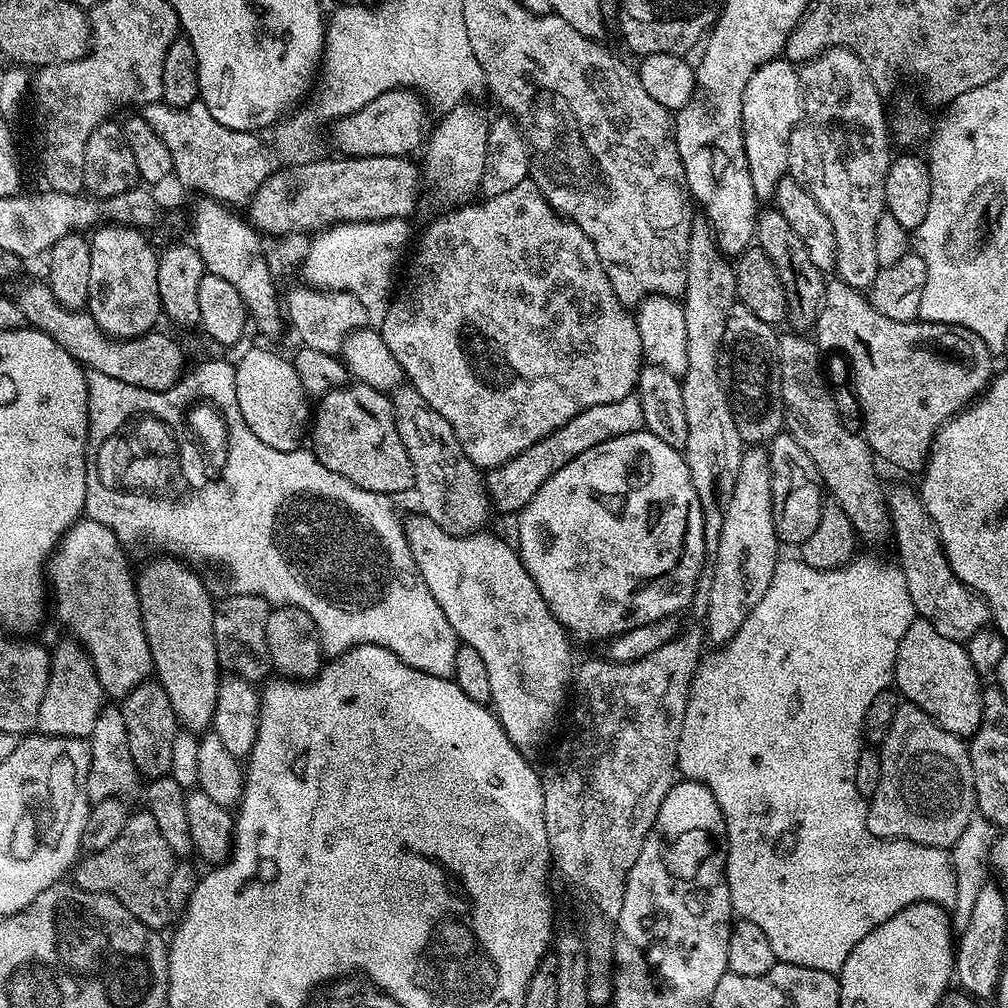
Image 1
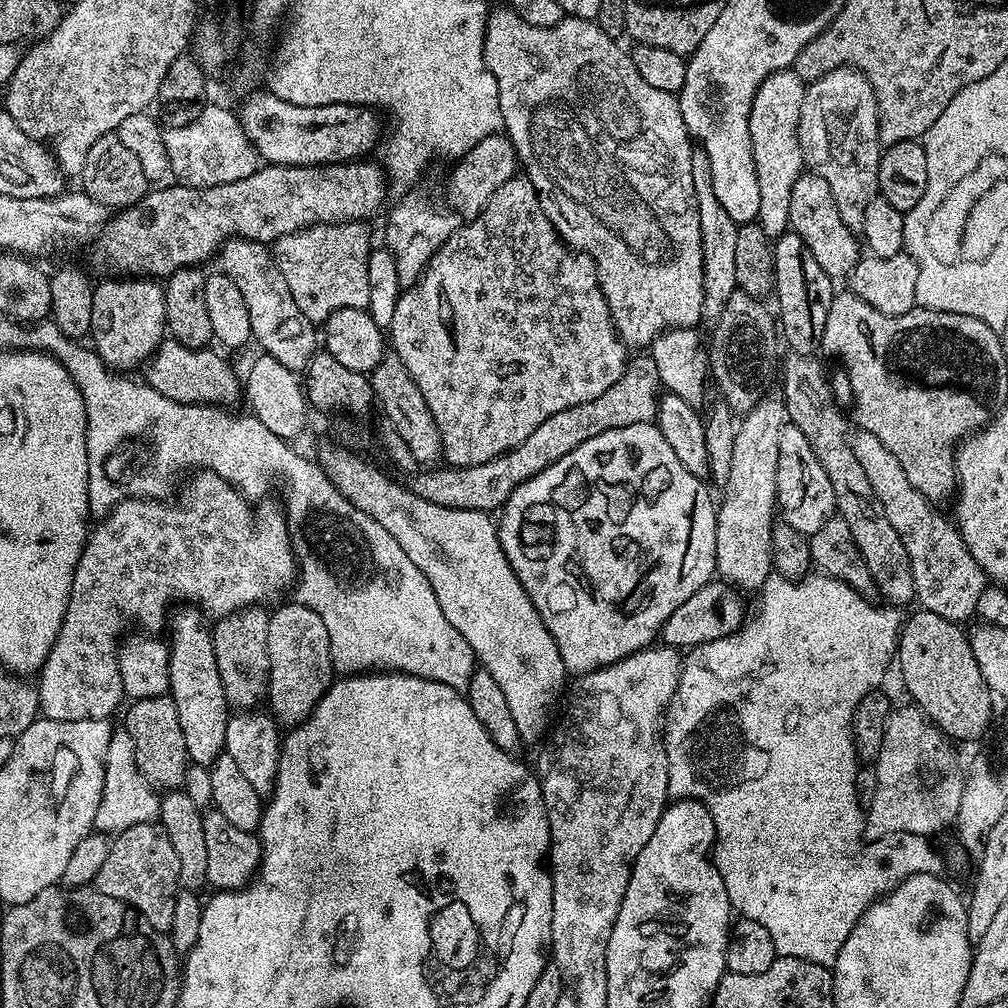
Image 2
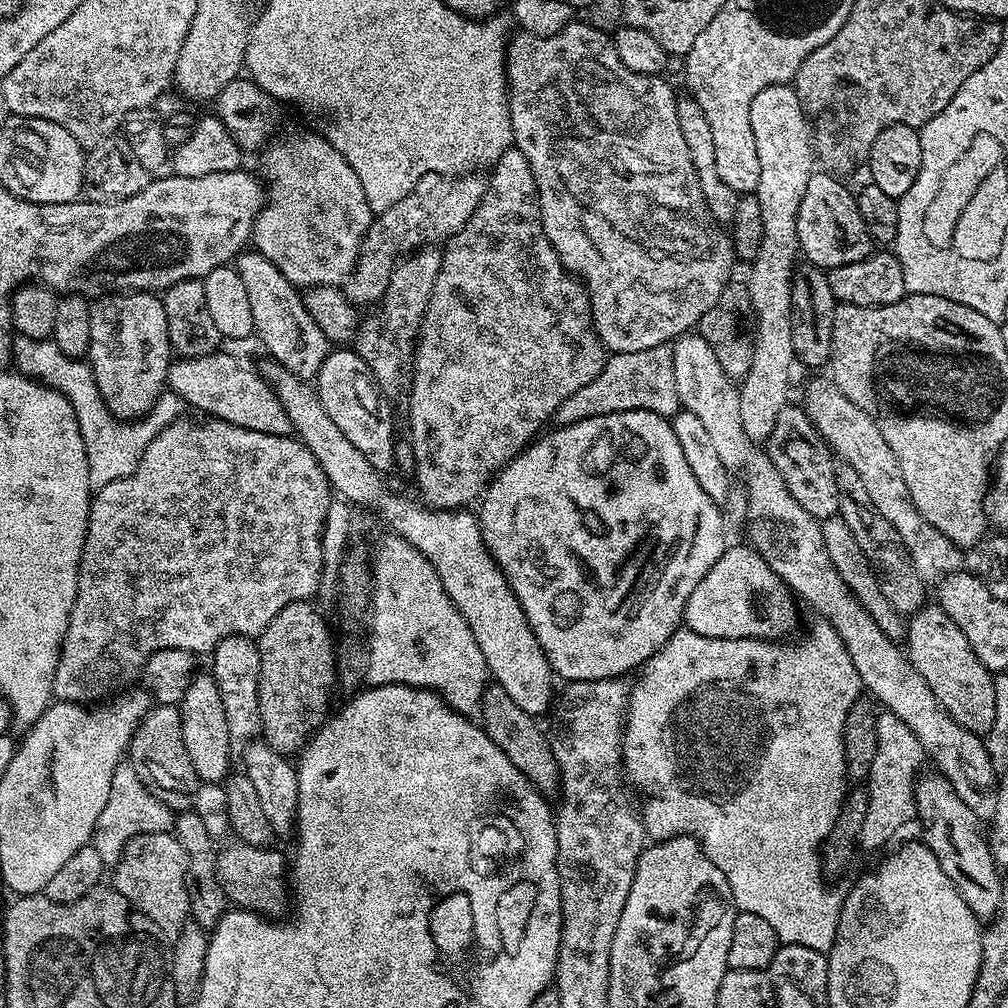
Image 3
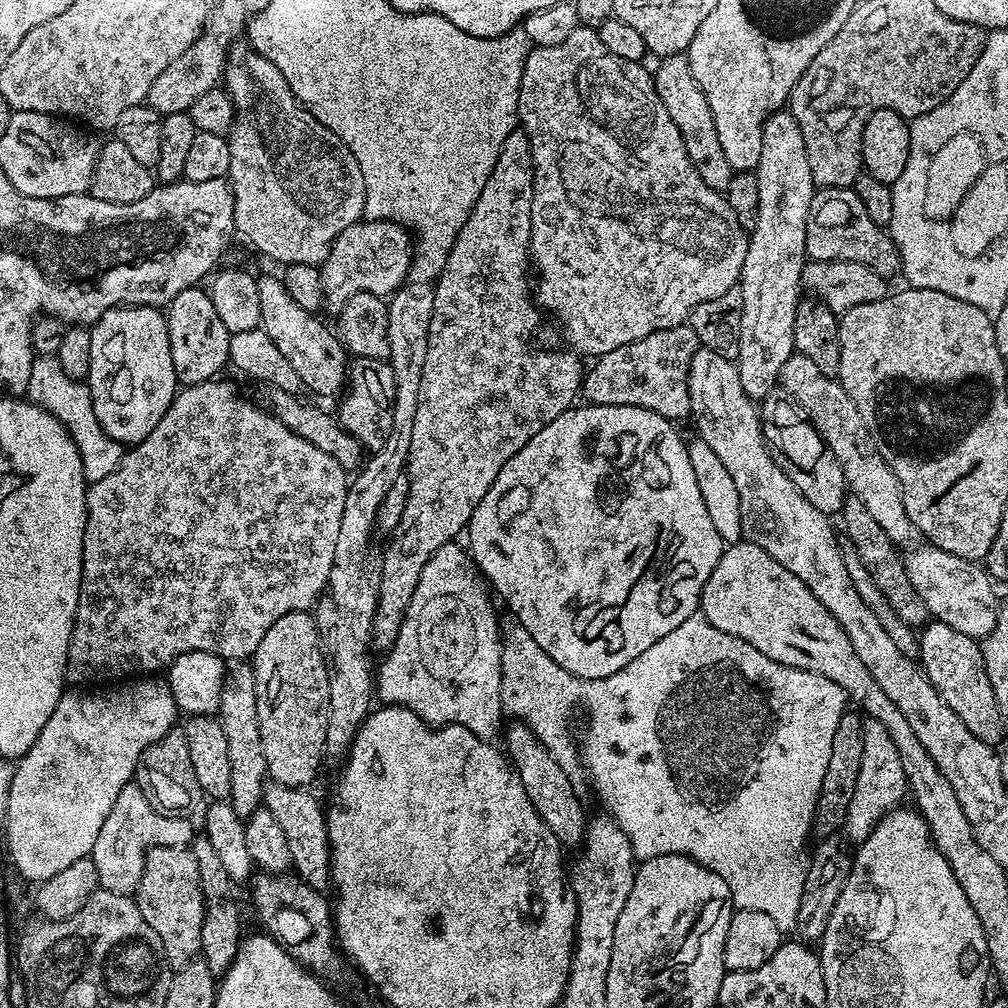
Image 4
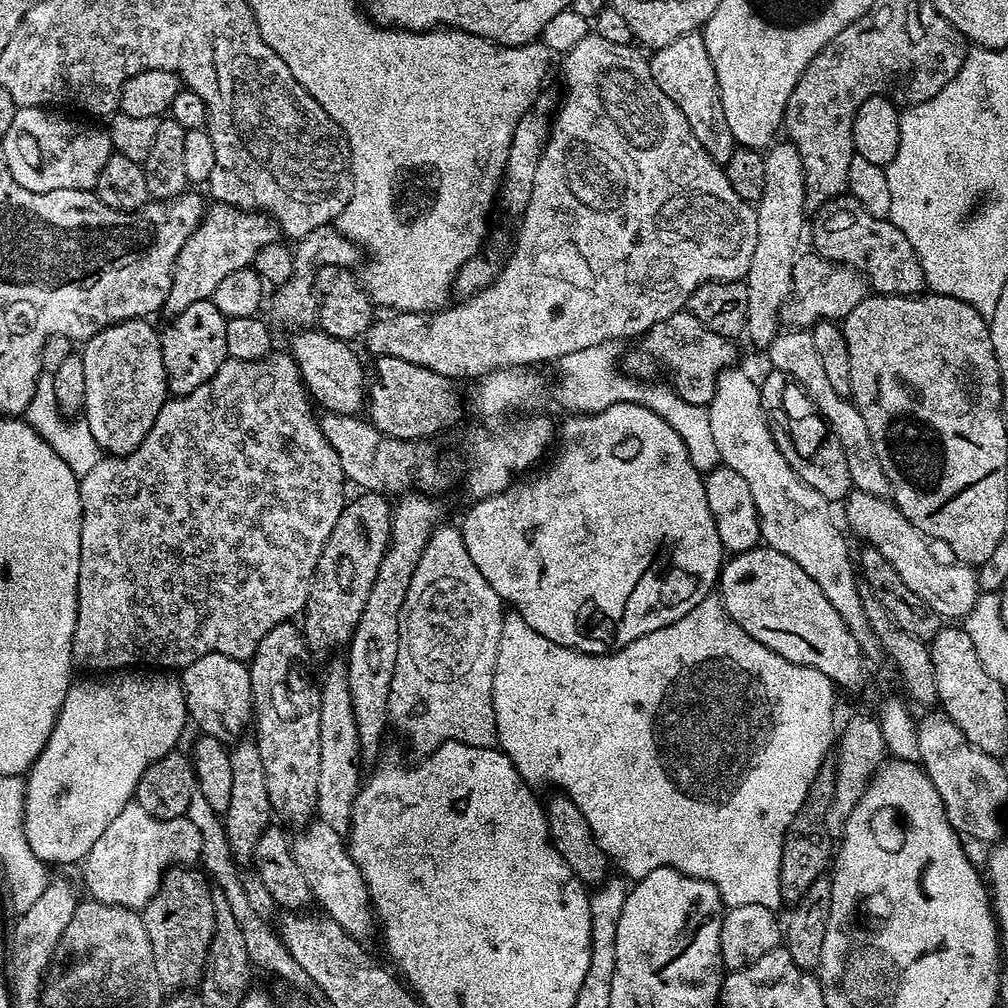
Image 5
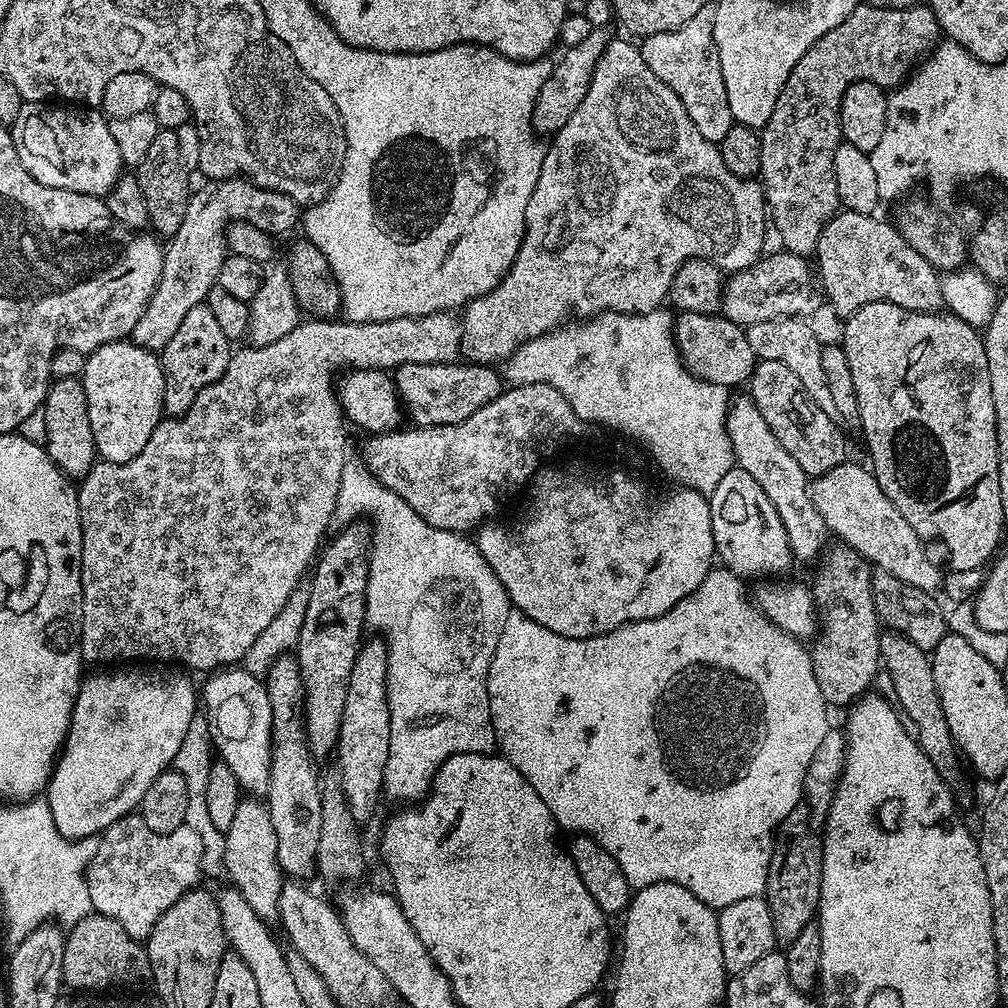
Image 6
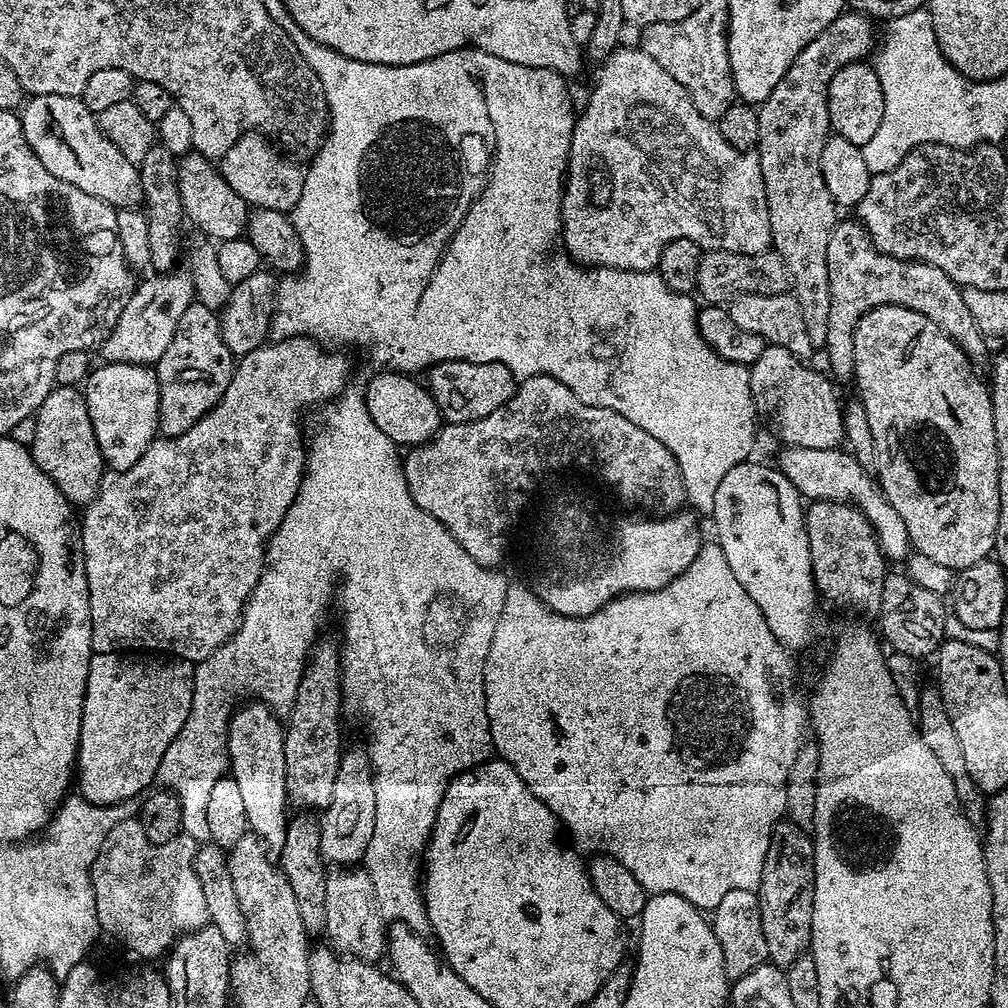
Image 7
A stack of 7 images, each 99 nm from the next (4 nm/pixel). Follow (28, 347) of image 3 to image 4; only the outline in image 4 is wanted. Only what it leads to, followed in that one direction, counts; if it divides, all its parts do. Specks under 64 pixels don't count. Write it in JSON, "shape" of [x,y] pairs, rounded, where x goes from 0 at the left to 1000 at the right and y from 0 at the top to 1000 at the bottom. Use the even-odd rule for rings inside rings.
{"shape":[[[37,352],[33,356],[26,393],[38,404],[48,406],[50,411],[54,411],[54,415],[58,415],[58,419],[62,419],[62,423],[65,423],[73,442],[79,447],[83,474],[88,480],[105,474],[105,470],[109,470],[109,466],[113,466],[117,462],[121,451],[121,441],[113,435],[109,435],[109,431],[105,431],[105,427],[101,427],[97,415],[93,415],[86,380],[83,377],[69,375],[69,371],[65,371],[65,367],[62,367],[56,352]]]}

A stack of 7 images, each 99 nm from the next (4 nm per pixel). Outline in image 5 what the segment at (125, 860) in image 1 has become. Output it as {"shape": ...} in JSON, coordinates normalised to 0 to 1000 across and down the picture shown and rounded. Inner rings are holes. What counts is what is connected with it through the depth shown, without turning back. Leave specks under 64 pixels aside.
{"shape":[[[176,859],[167,862],[164,865],[159,881],[153,887],[153,891],[141,903],[143,918],[145,919],[145,927],[149,927],[149,938],[153,938],[153,958],[157,958],[157,970],[161,970],[164,981],[167,982],[190,982],[197,977],[198,972],[202,969],[202,959],[204,958],[204,950],[208,942],[208,931],[212,927],[212,895],[210,894],[211,878],[208,876],[207,870],[203,868],[197,860],[194,859]]]}

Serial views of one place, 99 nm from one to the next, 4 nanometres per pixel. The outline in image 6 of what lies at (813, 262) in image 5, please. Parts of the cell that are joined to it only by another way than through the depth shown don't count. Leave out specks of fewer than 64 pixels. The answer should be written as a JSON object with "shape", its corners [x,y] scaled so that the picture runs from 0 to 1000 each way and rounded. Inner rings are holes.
{"shape":[[[781,248],[773,249],[767,254],[759,253],[743,266],[727,270],[721,275],[716,291],[718,313],[730,321],[741,323],[757,317],[769,317],[772,313],[802,315],[805,314],[805,310],[813,308],[815,290],[808,277],[807,263],[792,252]]]}

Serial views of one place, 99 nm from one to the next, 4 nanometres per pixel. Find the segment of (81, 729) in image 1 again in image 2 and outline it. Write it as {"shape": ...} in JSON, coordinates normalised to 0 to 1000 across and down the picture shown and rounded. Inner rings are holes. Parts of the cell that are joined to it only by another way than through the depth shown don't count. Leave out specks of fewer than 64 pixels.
{"shape":[[[195,468],[180,486],[176,500],[162,500],[164,497],[159,494],[121,495],[110,501],[96,524],[94,521],[88,527],[73,565],[58,633],[54,633],[54,641],[38,668],[40,705],[47,713],[100,714],[110,711],[119,694],[124,693],[117,654],[117,636],[124,630],[123,623],[140,619],[144,628],[158,628],[158,623],[162,619],[164,622],[168,614],[171,594],[183,594],[179,596],[197,603],[207,612],[217,613],[240,603],[261,600],[266,597],[262,595],[276,590],[285,579],[287,582],[296,564],[285,511],[275,501],[274,505],[270,500],[262,500],[266,498],[251,503],[215,468]]]}

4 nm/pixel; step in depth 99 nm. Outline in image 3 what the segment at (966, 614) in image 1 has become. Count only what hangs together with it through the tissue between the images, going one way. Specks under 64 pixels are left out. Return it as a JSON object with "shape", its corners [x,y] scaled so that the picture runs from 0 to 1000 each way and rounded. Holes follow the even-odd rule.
{"shape":[[[821,375],[806,377],[799,383],[796,404],[826,449],[847,465],[851,474],[855,474],[859,490],[863,490],[863,498],[867,498],[867,506],[871,506],[871,510],[891,526],[895,538],[899,538],[899,546],[903,546],[903,554],[912,571],[918,577],[931,577],[938,569],[953,566],[953,545],[942,538],[935,526],[927,526],[927,522],[911,510],[903,486],[899,486],[899,474],[895,474],[895,466],[891,466],[891,454],[887,454],[887,446],[879,442],[879,435],[875,435],[875,427],[867,423],[867,415],[847,403],[847,399],[843,399],[843,395],[839,395],[839,391],[835,391],[835,387],[831,387],[831,383]]]}

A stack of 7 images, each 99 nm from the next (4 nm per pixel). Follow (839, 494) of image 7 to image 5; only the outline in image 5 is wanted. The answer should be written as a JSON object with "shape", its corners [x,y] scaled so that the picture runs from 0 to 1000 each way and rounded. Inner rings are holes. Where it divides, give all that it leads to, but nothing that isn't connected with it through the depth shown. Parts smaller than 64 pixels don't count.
{"shape":[[[844,487],[836,497],[837,512],[845,523],[846,533],[854,532],[862,544],[869,544],[883,562],[895,572],[895,577],[915,593],[934,613],[948,617],[960,610],[972,590],[968,576],[968,567],[961,561],[944,558],[944,561],[933,560],[931,553],[925,549],[926,541],[917,529],[911,527],[901,515],[892,508],[882,495],[858,488]]]}

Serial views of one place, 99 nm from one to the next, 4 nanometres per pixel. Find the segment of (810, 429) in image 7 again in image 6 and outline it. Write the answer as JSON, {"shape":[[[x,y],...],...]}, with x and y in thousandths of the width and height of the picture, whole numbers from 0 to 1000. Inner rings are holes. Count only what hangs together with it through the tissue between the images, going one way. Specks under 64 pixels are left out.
{"shape":[[[753,358],[744,376],[745,383],[745,395],[756,415],[760,415],[760,423],[768,427],[768,435],[776,438],[780,450],[796,462],[803,474],[819,470],[832,460],[842,459],[841,437],[833,430],[834,422],[808,400],[796,379],[792,379],[792,374],[781,363],[776,363],[776,359]]]}

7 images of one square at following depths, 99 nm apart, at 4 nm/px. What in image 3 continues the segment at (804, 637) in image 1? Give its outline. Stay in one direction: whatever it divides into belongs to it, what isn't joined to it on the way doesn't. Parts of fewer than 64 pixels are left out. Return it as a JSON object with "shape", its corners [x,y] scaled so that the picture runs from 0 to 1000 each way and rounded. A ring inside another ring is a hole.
{"shape":[[[812,617],[802,627],[799,635],[791,639],[782,637],[763,637],[761,635],[721,635],[720,633],[700,633],[682,625],[672,625],[657,640],[637,666],[630,672],[631,680],[625,683],[621,713],[619,715],[619,737],[617,739],[617,765],[622,777],[639,789],[637,813],[640,826],[648,834],[664,833],[670,829],[687,829],[694,837],[694,842],[716,863],[720,875],[724,875],[726,896],[735,905],[752,907],[768,919],[768,927],[775,938],[791,937],[804,942],[821,945],[831,923],[831,911],[837,898],[837,889],[827,882],[820,881],[818,870],[813,860],[813,839],[829,817],[834,800],[839,789],[841,765],[837,755],[835,724],[839,716],[839,707],[843,700],[854,693],[855,680],[847,657],[835,637],[835,633],[820,617]]]}

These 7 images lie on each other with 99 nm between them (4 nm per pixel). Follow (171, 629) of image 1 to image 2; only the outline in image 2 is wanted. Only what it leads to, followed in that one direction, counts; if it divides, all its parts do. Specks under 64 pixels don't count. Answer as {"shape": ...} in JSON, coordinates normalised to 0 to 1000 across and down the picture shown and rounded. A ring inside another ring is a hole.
{"shape":[[[193,601],[179,602],[169,611],[171,635],[167,639],[167,687],[177,704],[177,717],[181,720],[188,755],[191,759],[208,760],[222,745],[228,699],[220,681],[220,669],[216,669],[210,629],[207,620],[202,620],[203,612]]]}

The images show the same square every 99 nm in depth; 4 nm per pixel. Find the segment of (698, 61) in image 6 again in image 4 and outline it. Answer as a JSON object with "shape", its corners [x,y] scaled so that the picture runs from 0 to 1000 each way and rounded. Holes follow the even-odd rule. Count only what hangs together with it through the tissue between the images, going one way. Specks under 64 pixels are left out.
{"shape":[[[682,55],[661,56],[652,63],[655,64],[649,67],[651,92],[653,97],[657,97],[657,105],[665,109],[665,117],[669,117],[669,123],[673,125],[677,139],[681,141],[687,164],[709,190],[718,190],[724,185],[728,172],[724,161],[720,161],[720,152],[716,149],[715,138],[712,137],[712,125],[708,125],[704,101],[700,99],[692,77],[688,77],[688,69],[686,68]]]}

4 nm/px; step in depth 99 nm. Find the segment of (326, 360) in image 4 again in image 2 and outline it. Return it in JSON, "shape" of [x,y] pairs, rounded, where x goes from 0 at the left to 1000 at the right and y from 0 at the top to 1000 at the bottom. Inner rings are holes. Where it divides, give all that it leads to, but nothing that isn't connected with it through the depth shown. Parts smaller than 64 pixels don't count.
{"shape":[[[231,236],[222,241],[216,251],[217,269],[227,274],[240,288],[240,296],[244,296],[244,308],[248,308],[248,323],[250,337],[258,340],[263,350],[271,353],[288,368],[297,370],[305,366],[306,360],[315,348],[315,325],[311,318],[296,308],[296,300],[288,292],[288,284],[284,284],[284,276],[280,276],[280,268],[276,268],[267,243],[257,242],[254,238]]]}

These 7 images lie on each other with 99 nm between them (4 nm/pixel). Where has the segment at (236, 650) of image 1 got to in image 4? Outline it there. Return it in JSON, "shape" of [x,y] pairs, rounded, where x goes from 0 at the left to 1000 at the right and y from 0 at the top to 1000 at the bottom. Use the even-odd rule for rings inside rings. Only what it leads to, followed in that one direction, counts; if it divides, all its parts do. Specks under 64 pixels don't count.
{"shape":[[[230,657],[224,663],[222,687],[218,689],[216,713],[224,728],[228,751],[228,788],[226,794],[235,808],[246,811],[262,797],[262,780],[266,770],[264,748],[260,748],[260,728],[256,724],[256,688],[249,658]]]}

